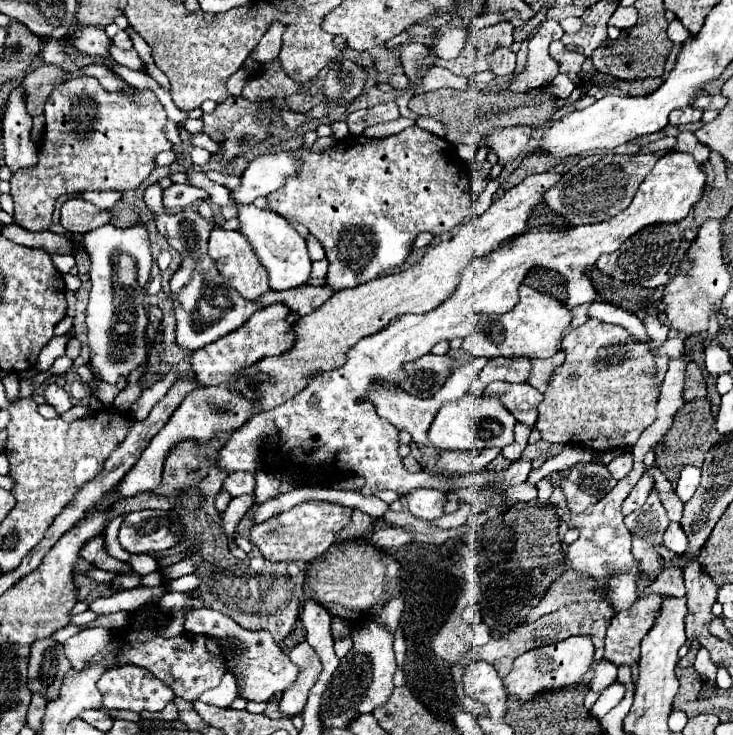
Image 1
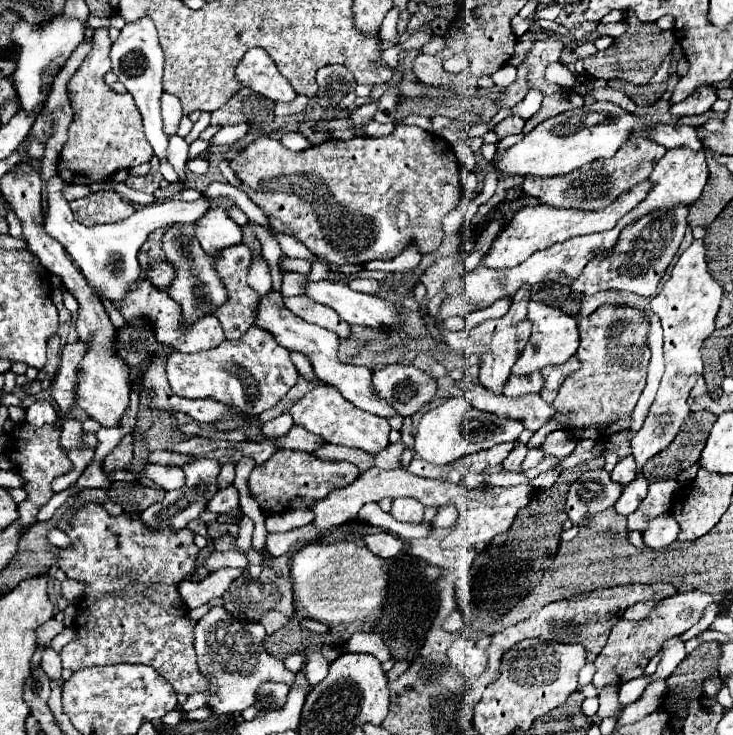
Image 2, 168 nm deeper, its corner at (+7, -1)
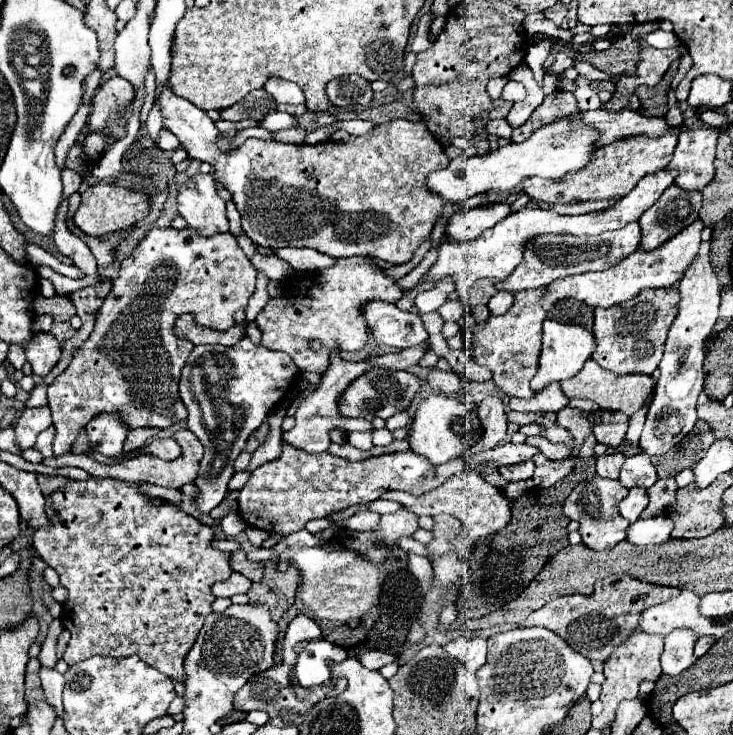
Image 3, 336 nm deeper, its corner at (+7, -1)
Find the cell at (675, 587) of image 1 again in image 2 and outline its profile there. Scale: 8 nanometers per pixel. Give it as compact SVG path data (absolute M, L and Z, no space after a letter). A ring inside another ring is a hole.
M653 583L653 585L617 585L609 589L595 589L589 593L579 593L563 601L555 601L545 605L541 611L533 613L529 619L523 619L521 623L507 627L499 633L493 635L493 641L487 649L489 665L487 665L487 679L493 683L499 675L499 665L501 665L501 655L505 649L513 647L513 643L523 641L525 637L541 637L549 641L559 641L559 643L579 643L585 647L585 651L591 651L595 655L601 653L603 645L607 643L611 627L617 623L617 619L623 617L623 611L639 601L661 601L669 595L675 595L677 589L667 585L667 583Z

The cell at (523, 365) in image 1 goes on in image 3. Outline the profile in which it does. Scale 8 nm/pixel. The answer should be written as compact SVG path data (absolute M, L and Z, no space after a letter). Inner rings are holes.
M551 383L541 391L535 391L535 395L531 399L517 399L513 397L509 401L509 409L513 411L531 411L531 413L539 413L539 411L561 411L563 407L567 407L569 399L561 393L559 383Z

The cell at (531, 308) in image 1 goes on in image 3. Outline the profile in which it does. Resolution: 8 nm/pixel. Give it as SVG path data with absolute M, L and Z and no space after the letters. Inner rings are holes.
M545 319L539 367L537 367L537 375L531 379L533 391L543 389L545 385L549 385L553 381L573 377L583 367L583 363L591 357L593 347L595 347L595 339L593 339L591 331L583 329L581 325L567 325L567 323L559 323L559 321L553 321L553 319Z

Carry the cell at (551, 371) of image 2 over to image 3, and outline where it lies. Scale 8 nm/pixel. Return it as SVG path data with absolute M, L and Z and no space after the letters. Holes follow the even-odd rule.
M589 359L589 361L585 361L583 369L581 369L577 375L573 375L573 377L561 381L561 391L563 391L569 399L573 399L573 397L575 397L575 399L591 399L591 401L595 401L601 409L623 411L625 415L631 417L631 415L641 407L641 403L645 403L645 401L651 397L653 385L655 385L655 381L653 381L653 377L649 377L649 375L637 375L637 373L631 373L631 375L615 375L615 373L611 373L611 371L601 369L593 359Z

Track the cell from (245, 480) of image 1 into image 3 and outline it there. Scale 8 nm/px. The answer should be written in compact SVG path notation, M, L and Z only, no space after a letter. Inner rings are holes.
M269 431L269 437L265 439L265 443L261 443L261 447L257 447L257 451L251 455L251 463L249 463L247 471L251 473L259 465L277 459L279 455L281 455L281 433Z

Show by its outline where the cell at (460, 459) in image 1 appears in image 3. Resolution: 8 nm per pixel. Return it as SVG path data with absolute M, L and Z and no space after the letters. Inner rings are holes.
M281 443L281 447L283 447L281 457L257 467L251 473L251 479L247 481L247 485L239 491L239 515L245 519L245 523L249 523L251 527L265 529L269 533L281 533L281 535L299 531L305 527L307 521L317 519L317 517L327 517L329 513L341 511L349 505L375 501L387 489L401 489L401 491L421 495L429 489L443 485L455 473L477 469L485 463L495 463L499 467L515 465L539 453L539 449L527 443L523 445L503 443L493 449L475 453L469 461L463 457L457 457L453 463L433 465L425 457L413 453L411 449L405 453L369 457L369 459L351 463L347 459L333 457L331 453L313 455L313 453L295 449L289 443Z

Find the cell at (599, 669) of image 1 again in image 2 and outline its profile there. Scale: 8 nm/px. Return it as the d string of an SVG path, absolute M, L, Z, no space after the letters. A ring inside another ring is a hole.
M605 687L603 693L599 695L599 701L601 701L599 711L597 711L599 715L603 715L603 717L615 717L615 719L621 717L619 697L617 697L617 693L615 693L613 687Z

